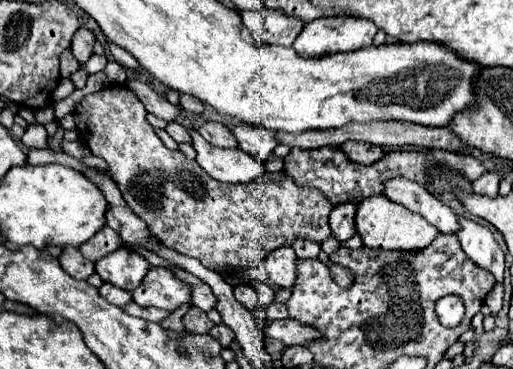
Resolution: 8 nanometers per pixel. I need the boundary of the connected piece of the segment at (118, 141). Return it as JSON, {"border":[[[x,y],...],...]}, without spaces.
{"border":[[[111,84],[111,86],[105,86],[103,90],[99,90],[99,92],[93,92],[93,94],[83,96],[81,102],[75,106],[73,116],[75,116],[75,128],[79,130],[81,142],[89,146],[91,154],[103,158],[103,160],[109,164],[109,172],[111,172],[113,180],[117,182],[117,186],[119,186],[123,198],[127,200],[127,204],[131,206],[131,210],[133,210],[137,216],[141,216],[141,218],[149,224],[149,230],[155,232],[155,236],[161,238],[161,242],[163,242],[165,246],[169,246],[169,248],[173,248],[173,250],[177,250],[177,252],[181,252],[181,254],[185,254],[185,256],[193,256],[193,258],[201,260],[205,266],[209,266],[209,268],[213,268],[213,270],[215,270],[215,268],[223,268],[223,266],[255,268],[255,266],[259,266],[259,264],[265,260],[265,256],[267,256],[269,252],[273,252],[273,250],[279,248],[279,246],[291,244],[295,238],[309,238],[309,240],[315,240],[315,242],[323,242],[323,240],[329,238],[329,234],[331,234],[331,230],[329,230],[329,212],[333,210],[333,204],[327,200],[327,196],[325,196],[321,190],[311,188],[311,186],[297,186],[297,184],[293,182],[293,178],[287,176],[285,172],[263,172],[261,176],[257,176],[257,180],[253,180],[253,182],[249,182],[249,184],[221,184],[221,182],[213,180],[209,174],[205,174],[205,172],[201,170],[201,166],[199,166],[195,160],[187,160],[185,154],[173,152],[173,150],[165,148],[165,144],[163,144],[163,142],[159,140],[159,136],[155,134],[155,128],[153,128],[153,126],[147,122],[147,118],[145,118],[145,116],[147,116],[145,106],[137,100],[137,96],[133,96],[131,90],[127,90],[127,88],[121,86],[121,84]]]}

